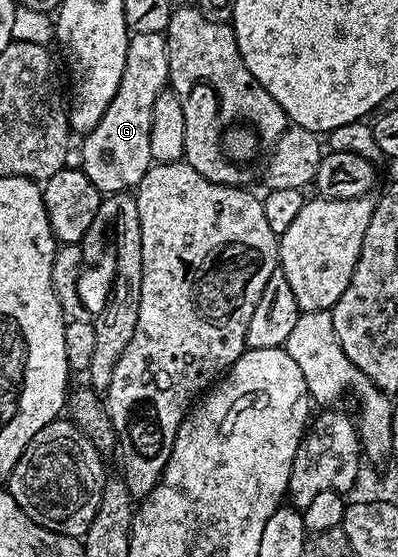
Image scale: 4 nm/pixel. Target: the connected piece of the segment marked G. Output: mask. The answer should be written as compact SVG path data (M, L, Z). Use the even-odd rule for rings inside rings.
M131 34L122 83L118 83L118 91L114 91L114 99L110 99L110 107L106 107L102 119L82 137L84 146L80 149L79 164L101 194L135 190L154 163L150 155L150 111L154 111L154 99L165 92L168 84L167 36Z

